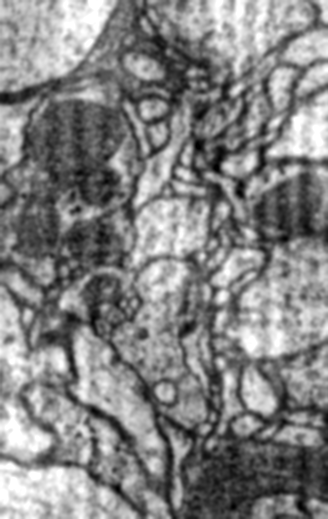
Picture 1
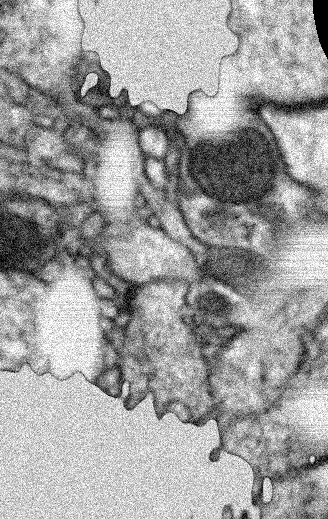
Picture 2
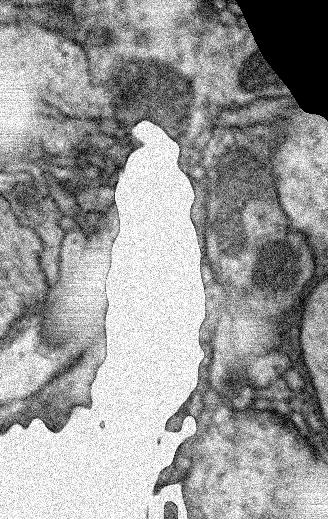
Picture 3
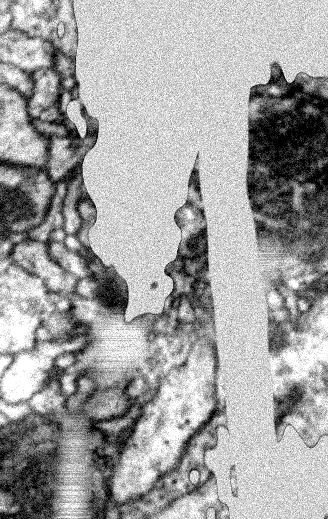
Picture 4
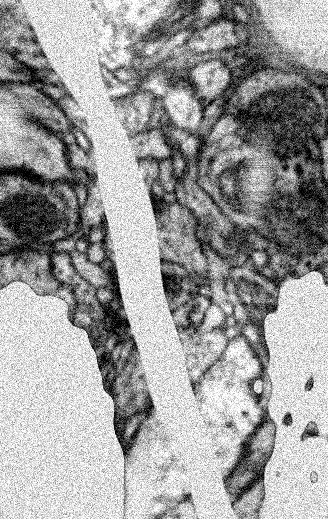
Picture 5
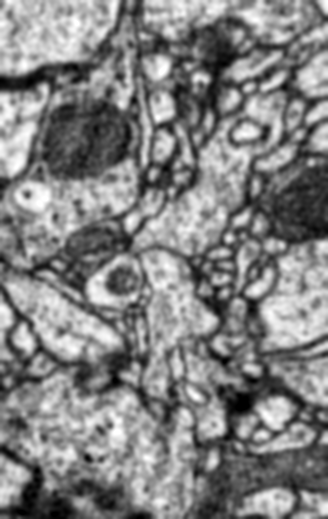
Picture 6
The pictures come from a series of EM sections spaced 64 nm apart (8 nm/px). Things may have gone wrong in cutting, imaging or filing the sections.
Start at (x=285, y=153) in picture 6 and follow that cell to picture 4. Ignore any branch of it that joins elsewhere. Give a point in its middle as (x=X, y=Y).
(x=64, y=155)

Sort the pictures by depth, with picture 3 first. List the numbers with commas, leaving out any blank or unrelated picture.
3, 5, 4, 1, 2, 6

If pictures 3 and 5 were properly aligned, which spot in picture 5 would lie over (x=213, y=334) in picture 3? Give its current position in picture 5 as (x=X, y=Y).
(x=172, y=111)

